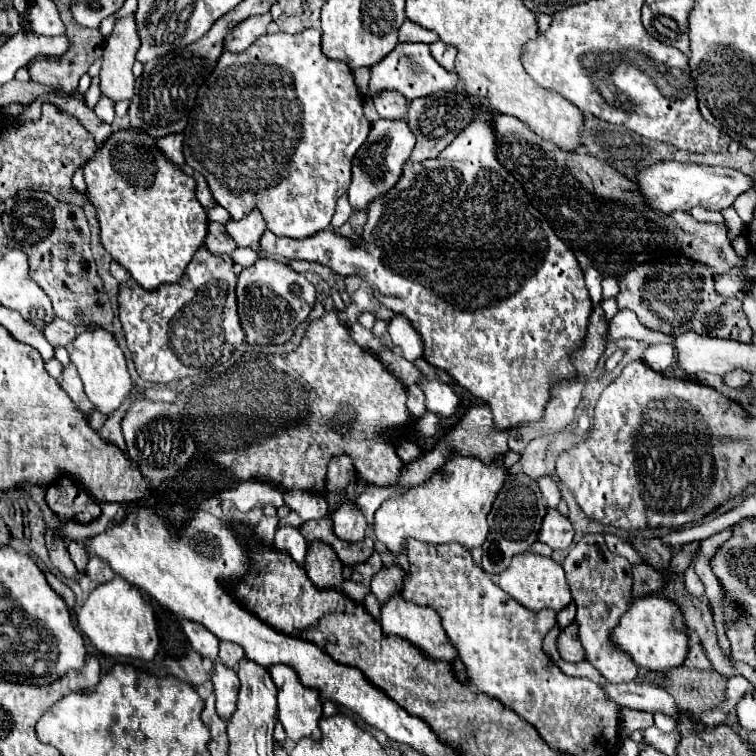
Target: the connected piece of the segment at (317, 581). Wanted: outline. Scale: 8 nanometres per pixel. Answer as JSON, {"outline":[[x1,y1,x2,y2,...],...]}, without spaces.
{"outline":[[311,542,307,550,307,558,303,564,309,580,317,588,339,588,343,584,341,568,343,562,337,558,333,548,325,542]]}

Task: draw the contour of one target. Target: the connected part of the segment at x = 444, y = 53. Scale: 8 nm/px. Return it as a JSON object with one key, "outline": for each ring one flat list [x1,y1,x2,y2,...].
{"outline":[[441,40,431,44,431,56,433,56,447,72,453,72,453,68,455,68,455,54,457,54,457,50,455,50,453,46,441,42]]}

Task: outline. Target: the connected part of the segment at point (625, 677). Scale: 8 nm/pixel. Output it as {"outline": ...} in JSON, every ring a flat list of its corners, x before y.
{"outline":[[585,534,569,548,563,570,577,604,575,622,579,624,579,640,585,648,587,662,593,664,609,682,633,682,639,674,637,666,611,640,611,632,619,624,619,616,625,614,633,602,631,564,607,550,603,534]]}

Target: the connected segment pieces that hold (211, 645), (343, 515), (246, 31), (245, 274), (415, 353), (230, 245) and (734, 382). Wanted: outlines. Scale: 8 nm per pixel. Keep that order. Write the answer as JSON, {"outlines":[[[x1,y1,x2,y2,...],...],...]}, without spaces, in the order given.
{"outlines":[[[183,620,183,630,193,646,195,652,199,652,203,658,209,658,211,662,217,662,219,652,219,640,211,632,207,632,201,624,193,624,189,620]],[[343,504,339,510,335,510,333,532,339,540,359,542,365,538,367,530,369,530,369,524,353,504]],[[269,14,251,16,251,18,243,20,241,24,237,24,237,28,233,28,233,32,229,32,229,36,225,36,223,50,227,50,227,52,245,52,259,36,263,36,267,32,269,22,271,22]],[[259,258,251,268,245,268,239,274,237,312,249,346,279,346,289,342,297,326,309,318,315,302,315,286,305,278,305,274,295,272,281,260]],[[395,316,389,322,389,336,393,346,401,348,403,358,407,358,409,362,417,360,423,356,423,344,421,344,421,336,417,336,415,328,409,324,409,320,405,320,403,316]],[[209,222,209,232,207,232,207,236,205,236,203,246,209,248,209,252,213,252,215,256,233,254,233,250,237,248,235,242,233,242,229,236,225,236,223,224,217,224,217,222]],[[733,370,733,372,727,372,727,374,723,376,723,382,725,382,725,386,729,386,729,388,743,388,745,384,749,384,749,378,751,378,749,372]]]}

